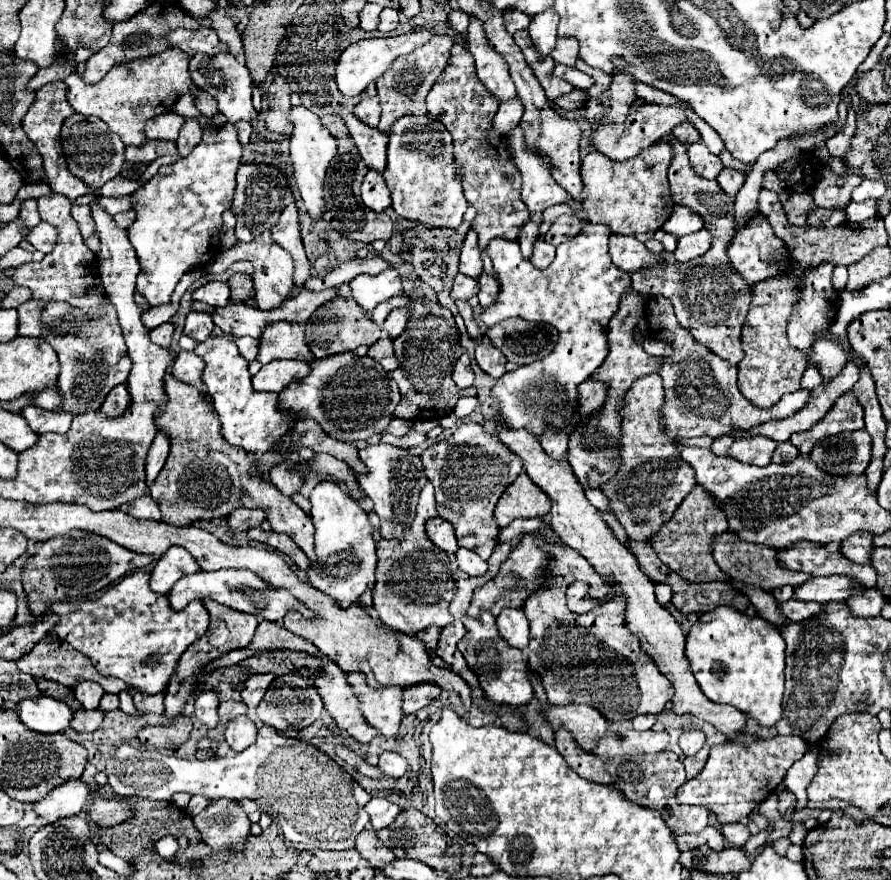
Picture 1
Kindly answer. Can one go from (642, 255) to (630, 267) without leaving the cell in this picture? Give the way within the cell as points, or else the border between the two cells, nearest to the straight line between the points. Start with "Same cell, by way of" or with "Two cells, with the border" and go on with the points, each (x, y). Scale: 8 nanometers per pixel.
Same cell, by way of (635, 260)

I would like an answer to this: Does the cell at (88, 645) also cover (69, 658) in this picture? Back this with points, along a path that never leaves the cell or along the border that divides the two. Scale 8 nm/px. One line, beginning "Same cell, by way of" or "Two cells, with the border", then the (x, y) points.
Two cells, with the border (57, 637), (61, 641), (68, 643), (68, 646), (73, 647), (73, 649), (80, 651), (83, 655), (87, 655), (93, 667), (99, 672)

